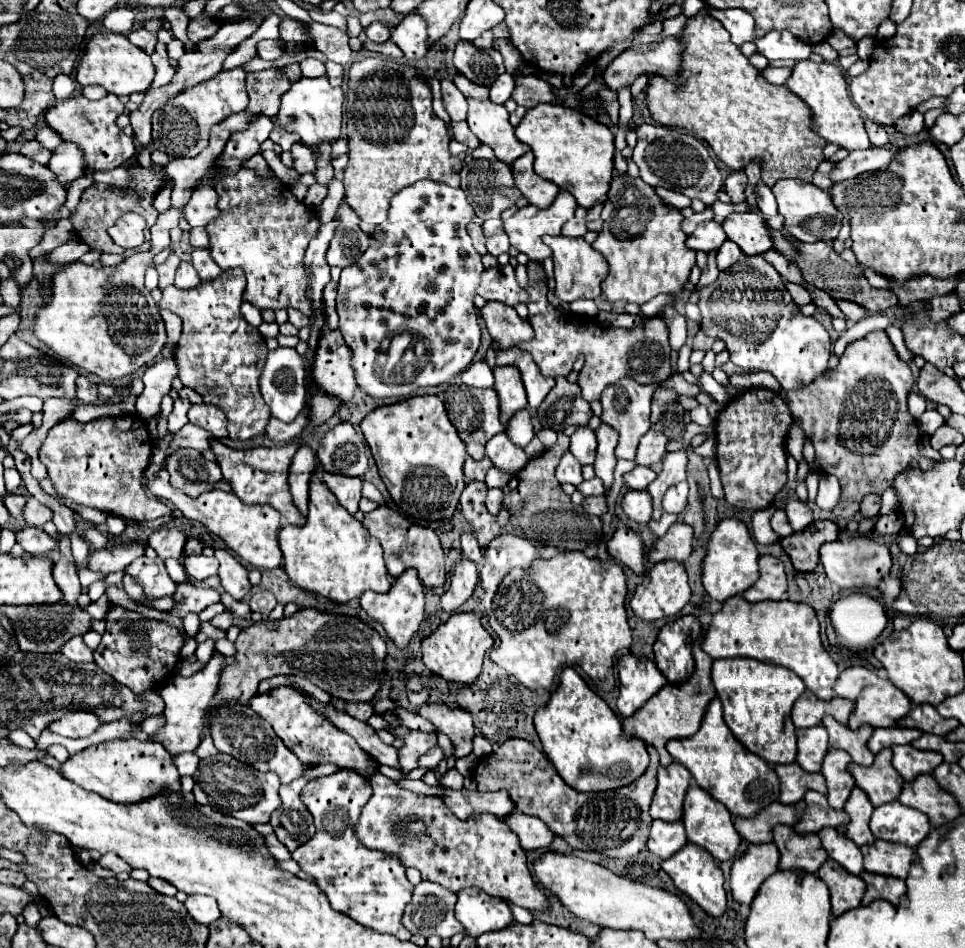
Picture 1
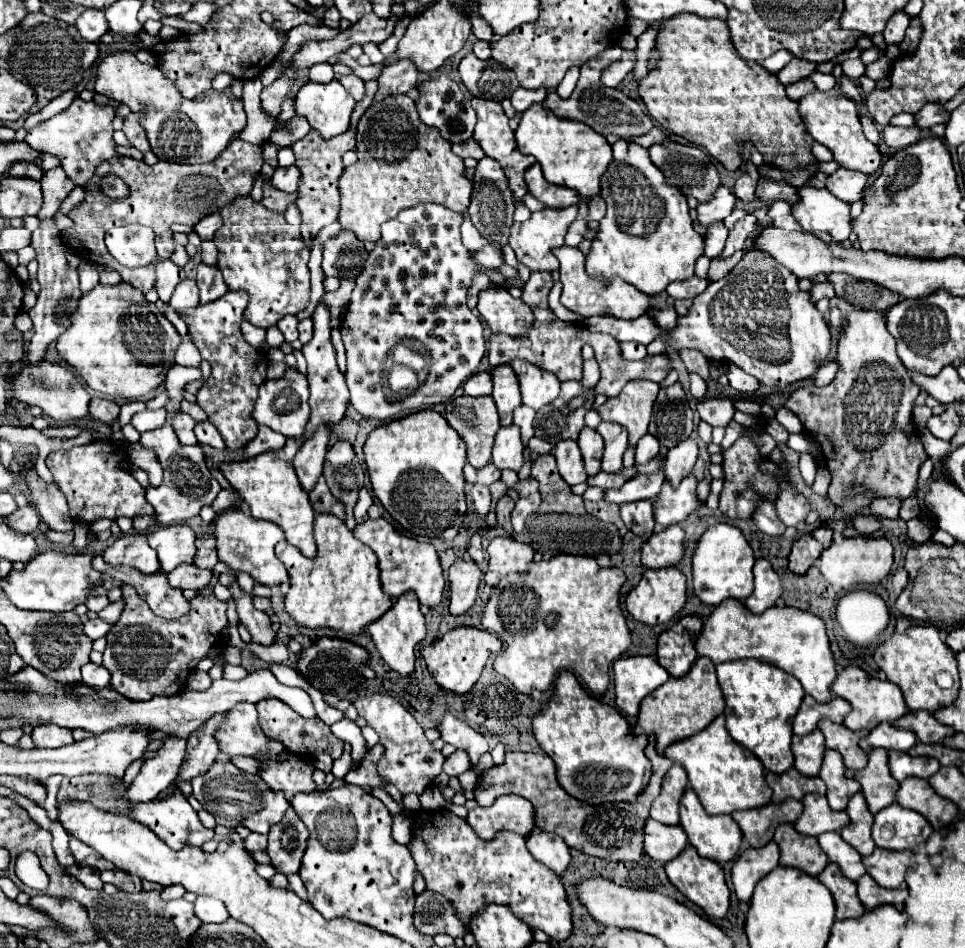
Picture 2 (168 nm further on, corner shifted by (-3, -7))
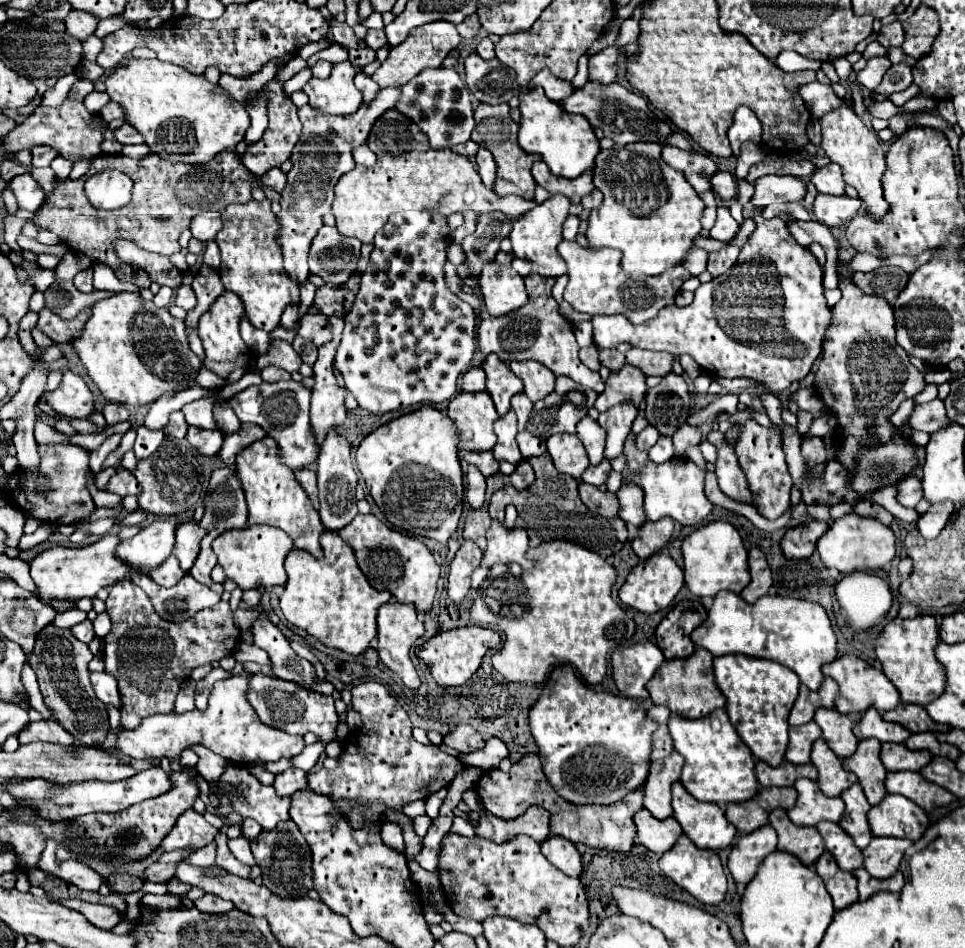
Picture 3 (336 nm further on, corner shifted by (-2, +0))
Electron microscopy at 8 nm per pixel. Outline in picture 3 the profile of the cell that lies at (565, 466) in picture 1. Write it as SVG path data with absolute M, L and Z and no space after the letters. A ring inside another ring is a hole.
M562 433L562 435L552 435L546 439L548 453L560 473L568 473L576 479L584 473L584 469L590 465L586 457L586 449L578 435L572 433Z

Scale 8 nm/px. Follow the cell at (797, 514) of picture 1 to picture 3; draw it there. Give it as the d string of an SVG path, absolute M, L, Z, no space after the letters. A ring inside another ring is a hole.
M746 421L740 425L740 437L734 445L738 463L746 475L748 489L754 497L756 511L766 519L778 519L786 509L790 501L790 487L792 477L786 469L786 455L782 453L782 431L780 427L762 427L754 421Z

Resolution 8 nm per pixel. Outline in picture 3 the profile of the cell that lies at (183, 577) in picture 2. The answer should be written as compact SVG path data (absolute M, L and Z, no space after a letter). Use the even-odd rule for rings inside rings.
M170 555L162 565L158 565L158 569L152 569L148 573L148 577L162 587L172 587L174 583L178 583L184 577L184 571L180 569L178 559L174 555Z

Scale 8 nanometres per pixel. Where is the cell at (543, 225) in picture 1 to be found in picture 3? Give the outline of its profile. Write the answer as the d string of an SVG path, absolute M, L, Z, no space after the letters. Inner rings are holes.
M552 195L542 205L534 207L530 213L518 217L514 221L514 227L512 227L510 235L508 235L510 241L512 241L512 251L516 253L516 257L550 269L550 277L566 275L566 263L558 255L556 247L562 241L562 225L564 225L564 221L568 217L568 209L570 209L570 201L566 197Z

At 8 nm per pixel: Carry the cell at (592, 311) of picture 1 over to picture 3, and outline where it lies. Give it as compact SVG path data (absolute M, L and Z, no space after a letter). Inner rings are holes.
M756 209L752 221L756 223L756 229L740 249L736 267L730 273L712 279L710 283L702 283L694 293L692 305L664 307L656 319L636 327L624 315L594 317L594 345L598 349L606 349L618 347L620 343L630 343L632 347L668 351L672 355L686 353L700 365L706 375L750 377L766 385L766 389L772 393L790 387L794 381L802 381L822 351L822 337L830 323L830 307L826 305L822 287L822 267L810 249L802 247L790 235L786 223L780 217L764 219L760 209Z

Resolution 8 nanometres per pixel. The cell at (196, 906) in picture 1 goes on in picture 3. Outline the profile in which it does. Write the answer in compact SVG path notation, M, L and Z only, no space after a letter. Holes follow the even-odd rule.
M206 893L202 899L194 901L194 907L200 909L202 913L228 913L230 909L234 909L234 903L218 897L218 895L208 895Z

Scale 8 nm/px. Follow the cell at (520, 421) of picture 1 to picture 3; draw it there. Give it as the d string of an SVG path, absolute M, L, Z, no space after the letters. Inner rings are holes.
M516 393L512 397L512 409L516 411L518 415L518 429L524 431L526 429L526 421L530 417L530 411L532 411L532 401L524 395L524 393Z

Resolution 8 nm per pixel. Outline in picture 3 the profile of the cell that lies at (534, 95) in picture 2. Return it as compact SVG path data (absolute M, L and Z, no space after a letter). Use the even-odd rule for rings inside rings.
M542 69L542 71L530 81L530 89L536 87L536 85L544 87L546 97L548 97L550 101L556 101L556 103L564 101L564 99L570 95L570 89L574 89L574 85L572 85L570 81L564 81L564 79L560 79L560 77L554 77L548 69Z

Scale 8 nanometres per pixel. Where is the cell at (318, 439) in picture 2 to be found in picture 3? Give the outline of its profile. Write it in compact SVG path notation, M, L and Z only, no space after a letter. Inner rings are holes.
M328 317L328 319L330 319L334 339L318 349L318 359L312 367L314 387L312 387L310 419L312 419L312 429L314 429L318 443L324 441L330 427L342 425L346 419L346 407L344 407L346 389L338 385L336 375L332 371L332 359L336 353L336 345L340 343L344 323L338 317Z

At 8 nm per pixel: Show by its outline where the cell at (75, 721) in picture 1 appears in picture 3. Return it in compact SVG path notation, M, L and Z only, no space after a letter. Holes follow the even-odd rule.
M38 721L30 723L20 735L18 735L20 745L36 743L36 741L48 741L48 743L60 743L60 745L72 745L72 737L54 721Z

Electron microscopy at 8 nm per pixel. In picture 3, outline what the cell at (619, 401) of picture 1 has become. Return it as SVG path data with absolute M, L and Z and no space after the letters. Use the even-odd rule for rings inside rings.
M624 365L624 369L620 369L618 373L610 373L610 377L606 379L606 389L598 395L594 407L598 411L606 411L622 401L634 401L636 405L640 405L644 393L646 375L634 365Z

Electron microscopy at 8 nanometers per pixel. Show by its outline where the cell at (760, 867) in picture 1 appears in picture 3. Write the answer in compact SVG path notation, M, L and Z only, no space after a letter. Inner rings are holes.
M764 825L764 829L756 829L754 833L742 835L728 857L728 869L734 881L744 885L750 883L762 859L768 853L776 851L776 841L778 839L772 825Z

